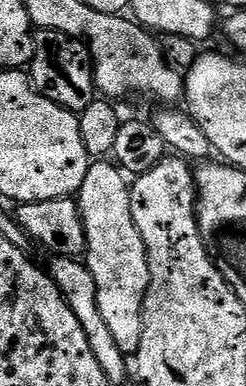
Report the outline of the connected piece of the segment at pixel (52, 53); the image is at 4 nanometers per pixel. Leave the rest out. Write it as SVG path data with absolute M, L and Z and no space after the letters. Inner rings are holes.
M52 28L35 33L35 53L29 65L31 84L45 98L73 113L81 113L97 98L95 77L97 69L87 45L77 36L70 36Z

